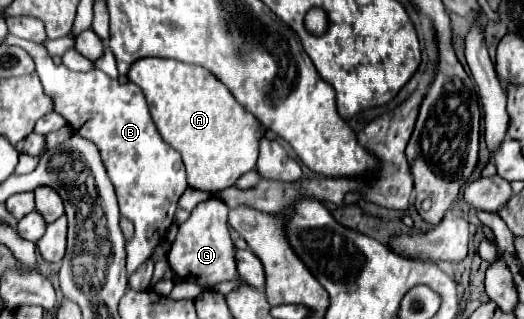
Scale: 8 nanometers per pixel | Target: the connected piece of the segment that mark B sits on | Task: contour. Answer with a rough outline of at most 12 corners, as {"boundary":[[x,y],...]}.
{"boundary":[[18,37],[44,91],[96,143],[132,275],[174,223],[188,187],[144,93],[102,71],[72,73]]}

